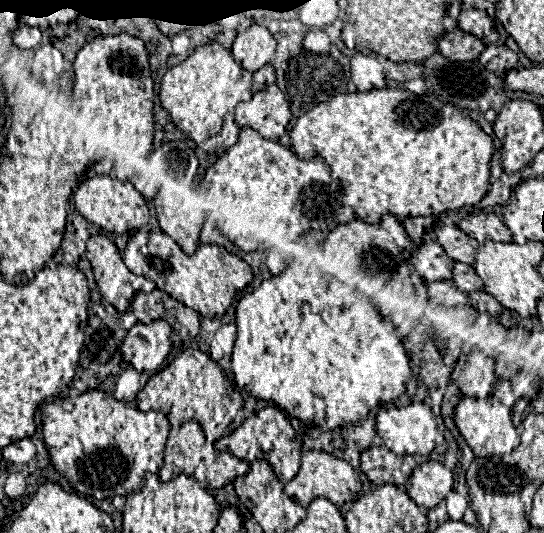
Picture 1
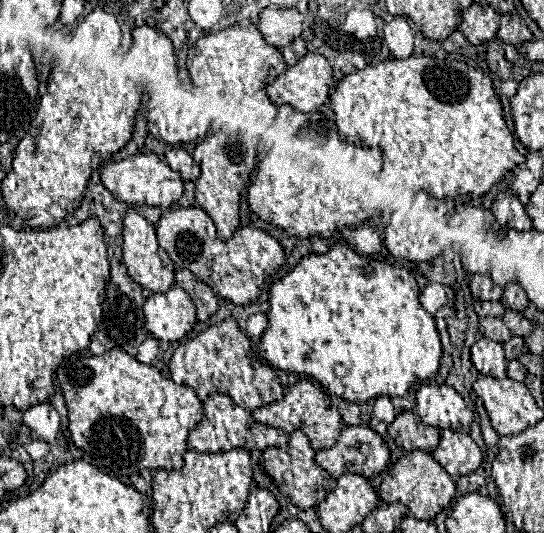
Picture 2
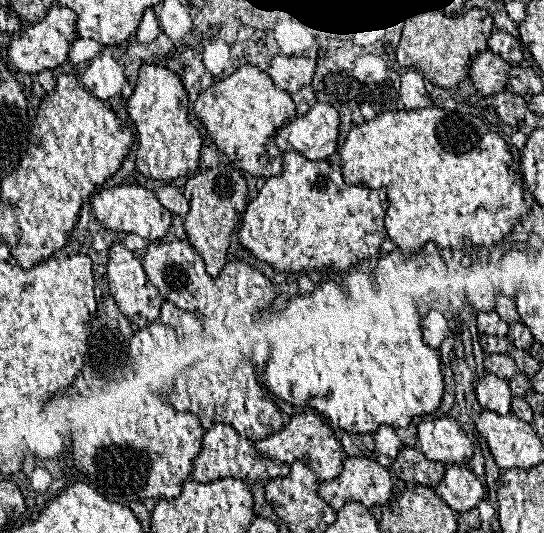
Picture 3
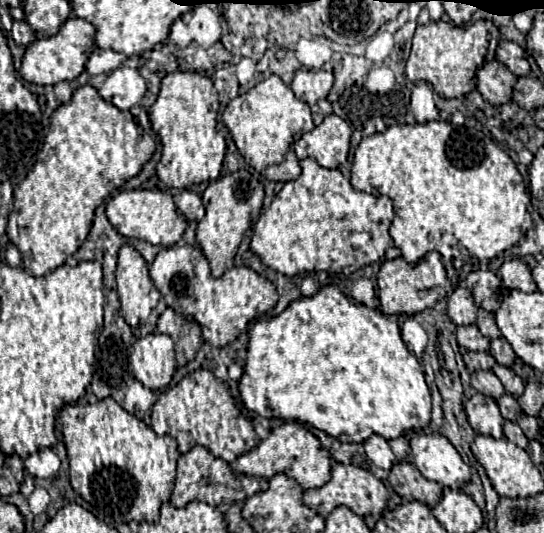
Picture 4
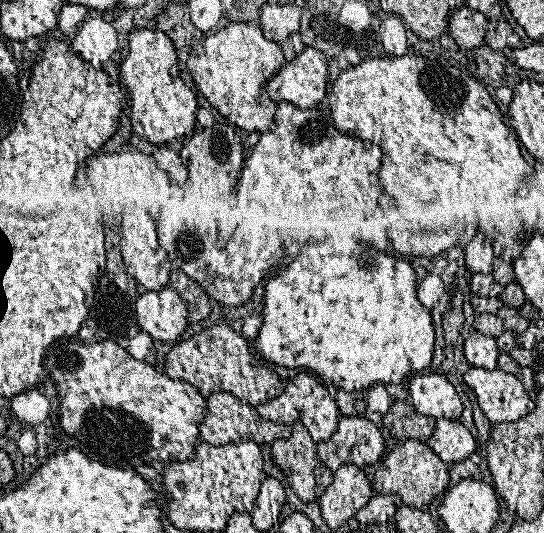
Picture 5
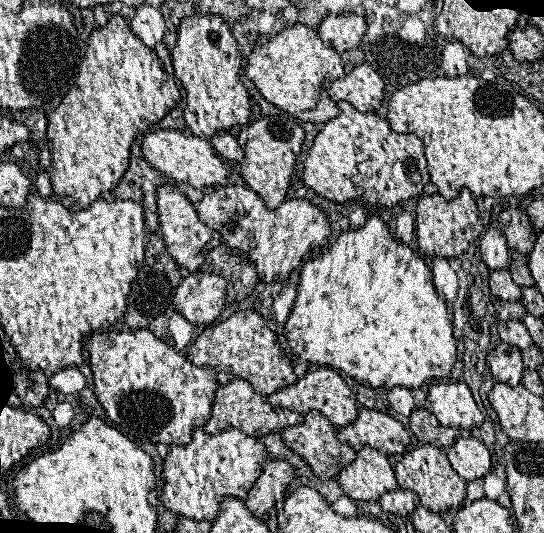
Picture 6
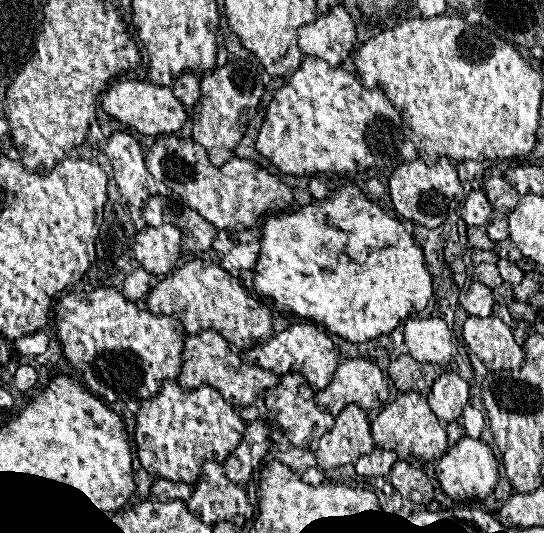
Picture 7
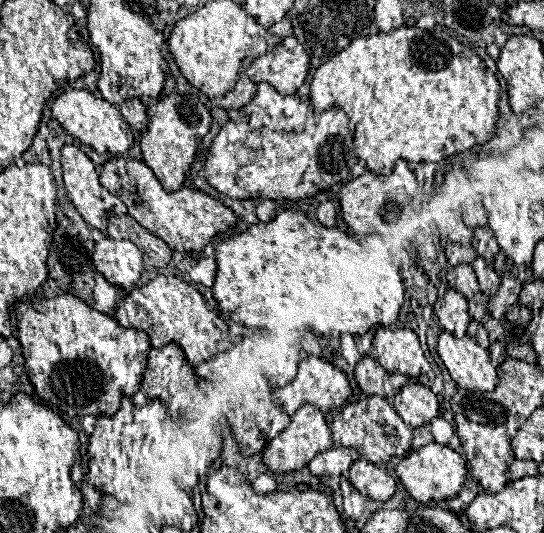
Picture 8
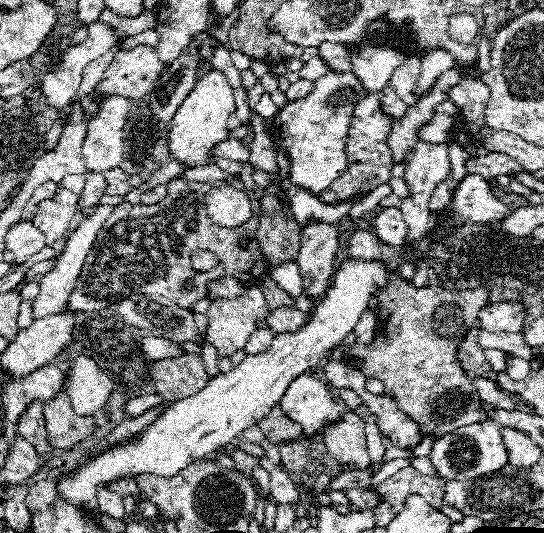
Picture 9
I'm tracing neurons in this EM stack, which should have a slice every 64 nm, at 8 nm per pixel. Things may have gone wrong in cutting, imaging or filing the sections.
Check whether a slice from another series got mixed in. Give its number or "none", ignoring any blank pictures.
9

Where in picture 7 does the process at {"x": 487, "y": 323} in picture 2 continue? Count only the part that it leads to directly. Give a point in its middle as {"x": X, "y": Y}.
{"x": 485, "y": 273}

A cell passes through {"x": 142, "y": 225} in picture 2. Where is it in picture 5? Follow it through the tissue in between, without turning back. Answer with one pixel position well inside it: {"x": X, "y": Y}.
{"x": 146, "y": 262}

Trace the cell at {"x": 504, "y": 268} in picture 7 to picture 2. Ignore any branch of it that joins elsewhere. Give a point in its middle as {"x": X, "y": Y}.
{"x": 518, "y": 324}

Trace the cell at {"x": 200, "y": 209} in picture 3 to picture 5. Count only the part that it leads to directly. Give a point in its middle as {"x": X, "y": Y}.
{"x": 215, "y": 159}

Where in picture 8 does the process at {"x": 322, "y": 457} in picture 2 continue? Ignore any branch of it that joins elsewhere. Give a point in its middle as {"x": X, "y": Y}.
{"x": 316, "y": 382}

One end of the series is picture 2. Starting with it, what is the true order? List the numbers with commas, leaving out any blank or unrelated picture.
2, 5, 3, 4, 6, 8, 1, 7

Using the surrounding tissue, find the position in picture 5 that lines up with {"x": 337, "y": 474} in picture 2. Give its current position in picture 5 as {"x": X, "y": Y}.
{"x": 334, "y": 468}

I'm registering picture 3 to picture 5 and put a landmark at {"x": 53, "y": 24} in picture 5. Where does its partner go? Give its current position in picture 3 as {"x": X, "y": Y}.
{"x": 64, "y": 59}

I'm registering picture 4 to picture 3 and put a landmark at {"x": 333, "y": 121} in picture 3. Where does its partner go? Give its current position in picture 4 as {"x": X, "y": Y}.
{"x": 345, "y": 133}

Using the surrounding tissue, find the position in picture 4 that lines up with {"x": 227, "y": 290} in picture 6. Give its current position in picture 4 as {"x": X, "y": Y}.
{"x": 175, "y": 350}

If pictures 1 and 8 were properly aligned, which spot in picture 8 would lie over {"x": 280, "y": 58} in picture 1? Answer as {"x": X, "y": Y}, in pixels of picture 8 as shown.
{"x": 301, "y": 8}

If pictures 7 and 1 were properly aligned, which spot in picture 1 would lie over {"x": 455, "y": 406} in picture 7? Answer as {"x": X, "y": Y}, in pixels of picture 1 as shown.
{"x": 438, "y": 491}

